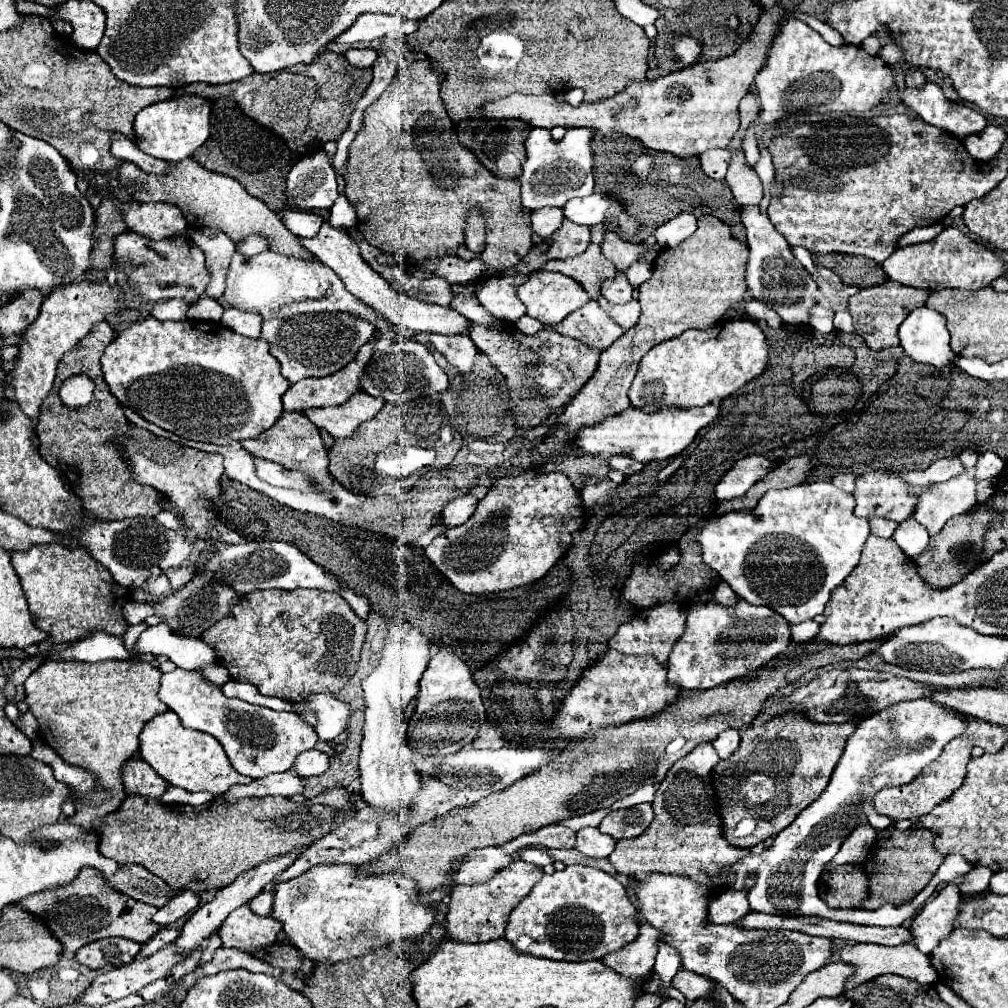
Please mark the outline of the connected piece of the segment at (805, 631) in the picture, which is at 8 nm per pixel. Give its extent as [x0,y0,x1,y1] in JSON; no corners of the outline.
[791,621,819,643]

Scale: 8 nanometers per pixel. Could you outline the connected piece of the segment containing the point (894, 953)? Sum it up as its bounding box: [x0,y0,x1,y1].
[839,943,939,989]

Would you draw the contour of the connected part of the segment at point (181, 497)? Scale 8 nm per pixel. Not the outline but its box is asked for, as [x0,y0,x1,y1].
[121,427,223,539]

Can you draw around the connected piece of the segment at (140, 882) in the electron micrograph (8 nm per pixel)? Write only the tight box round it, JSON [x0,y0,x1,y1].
[107,863,181,909]

